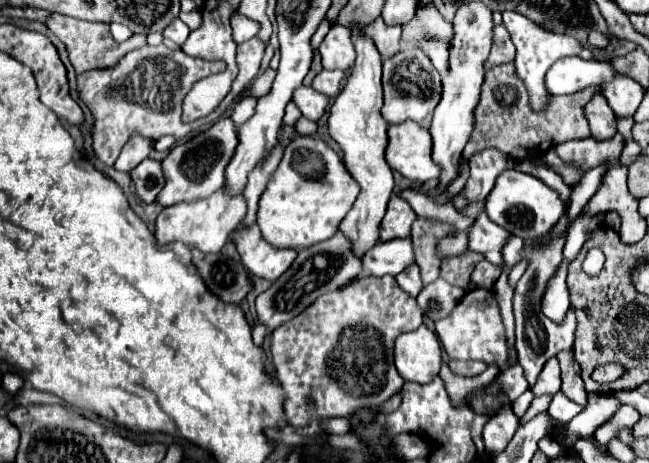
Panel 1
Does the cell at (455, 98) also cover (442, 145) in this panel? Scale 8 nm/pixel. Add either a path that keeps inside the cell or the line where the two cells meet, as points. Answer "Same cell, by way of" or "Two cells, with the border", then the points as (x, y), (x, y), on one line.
Same cell, by way of (452, 122)

